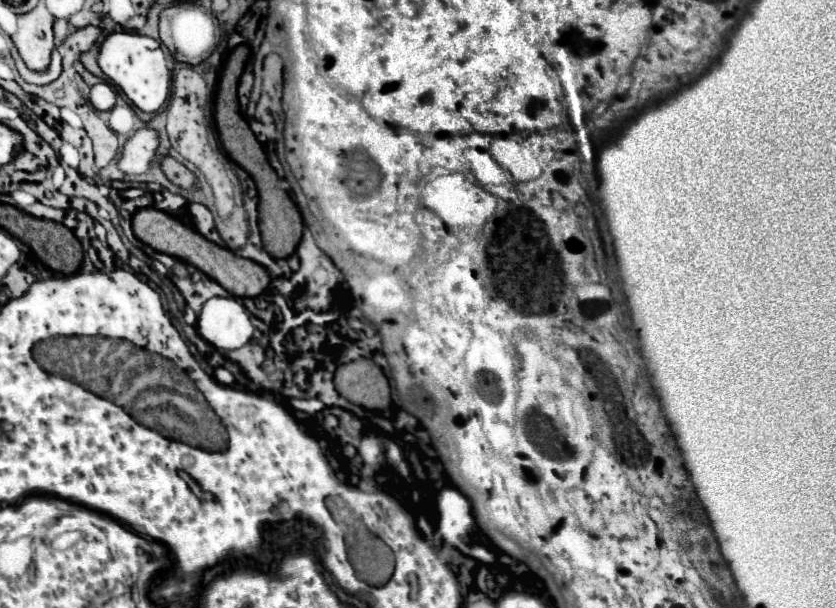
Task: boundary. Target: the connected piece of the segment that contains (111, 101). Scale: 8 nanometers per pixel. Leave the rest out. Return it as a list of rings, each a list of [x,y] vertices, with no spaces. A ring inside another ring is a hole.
[[[98,83],[90,91],[90,103],[98,111],[110,111],[116,105],[116,93],[108,83]]]

